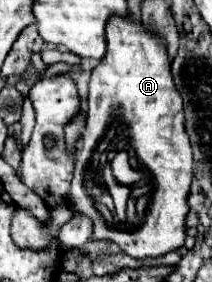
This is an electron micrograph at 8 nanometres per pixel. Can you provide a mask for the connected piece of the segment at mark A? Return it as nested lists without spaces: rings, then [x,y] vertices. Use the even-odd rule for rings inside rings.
[[[110,18],[108,30],[108,54],[92,70],[90,94],[88,94],[88,124],[82,132],[82,144],[76,152],[74,178],[68,194],[68,208],[84,212],[94,220],[92,238],[116,242],[124,254],[146,260],[160,258],[184,246],[186,240],[186,198],[192,184],[192,148],[184,130],[182,96],[178,94],[168,54],[156,38],[144,34],[142,22],[132,18]],[[114,130],[122,130],[124,140],[134,148],[136,160],[150,176],[150,190],[146,196],[136,198],[134,210],[118,214],[114,200],[104,184],[102,172],[108,170],[114,156],[118,136]]]

